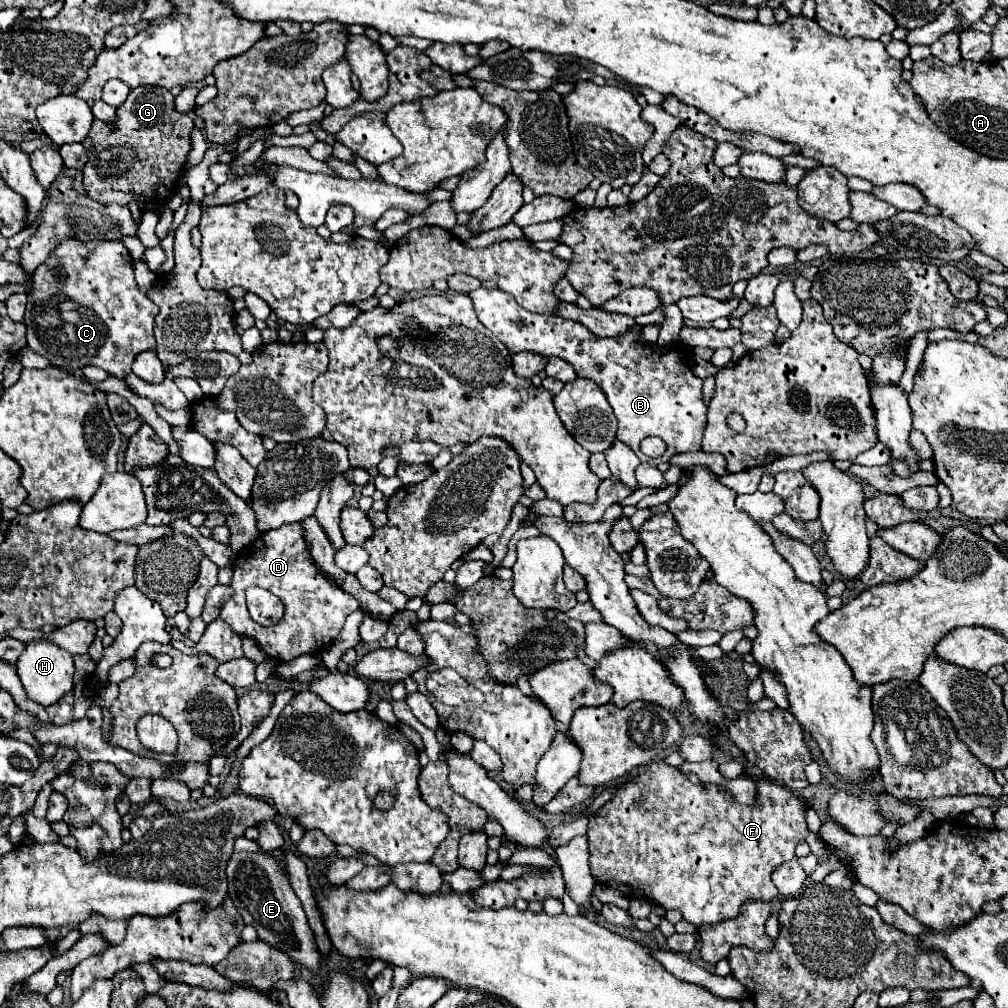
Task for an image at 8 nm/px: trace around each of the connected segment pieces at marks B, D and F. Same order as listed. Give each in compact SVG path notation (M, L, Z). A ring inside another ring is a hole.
M478 288L470 294L478 320L510 350L510 352L538 352L542 356L558 356L574 366L576 374L594 380L606 394L616 418L616 438L636 452L640 462L658 466L668 462L678 452L696 452L702 446L702 432L706 426L708 406L702 398L704 380L692 374L692 354L684 344L660 348L656 344L642 346L638 342L640 326L618 338L598 338L586 326L564 320L560 316L532 314L516 304L516 300L502 292L494 300L494 290ZM660 436L668 448L660 458L648 458L640 452L640 440Z
M294 522L284 524L276 530L268 530L268 534L262 534L256 542L252 542L252 546L246 546L238 554L238 562L234 564L234 576L230 584L234 594L220 608L220 618L236 634L256 638L260 648L276 662L290 662L302 654L324 652L324 648L328 648L336 634L342 630L346 616L358 610L358 602L356 598L352 598L352 594L334 588L320 576L302 536L304 534L300 522ZM248 586L266 588L282 600L286 612L278 624L264 628L250 618L244 600L244 590Z
M654 762L650 766L644 766L640 770L638 776L630 778L628 782L620 784L618 790L614 792L612 800L606 802L588 822L588 842L590 842L590 870L592 876L598 884L602 886L610 886L618 892L622 892L624 896L628 896L628 890L640 892L644 894L650 902L654 904L662 904L664 910L678 910L682 912L682 918L694 926L706 926L706 924L720 924L728 918L738 918L740 910L744 906L744 902L752 902L752 900L772 900L778 896L776 886L772 884L772 870L776 870L776 866L780 866L780 862L788 862L794 858L794 850L800 842L806 842L808 836L808 828L802 816L802 802L796 798L794 790L788 790L786 786L780 786L768 778L758 778L758 776L750 776L750 774L742 774L742 778L750 778L756 784L756 796L754 796L754 804L740 804L736 800L736 796L724 786L724 784L710 784L710 782L698 782L692 784L678 768L666 764L666 762Z

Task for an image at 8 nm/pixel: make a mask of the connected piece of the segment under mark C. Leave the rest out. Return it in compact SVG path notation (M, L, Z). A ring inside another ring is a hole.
M66 238L48 256L48 262L40 264L32 274L32 290L28 292L28 304L24 322L28 326L28 346L50 360L50 364L78 372L84 366L98 366L116 378L126 378L132 374L132 362L136 354L144 350L154 350L154 318L158 308L138 290L134 280L134 264L128 248L122 240L90 240L80 242L76 238ZM52 296L66 296L76 304L50 304Z

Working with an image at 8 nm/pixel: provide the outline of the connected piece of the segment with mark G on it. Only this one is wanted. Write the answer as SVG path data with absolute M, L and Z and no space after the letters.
M140 86L134 88L128 100L116 110L114 122L94 120L92 130L84 138L84 148L88 152L88 162L82 168L84 188L90 198L98 202L120 202L128 204L134 194L144 194L148 198L168 198L176 194L178 180L186 168L186 154L190 152L190 132L194 130L194 120L188 114L180 114L174 108L174 96L170 90L160 86Z

